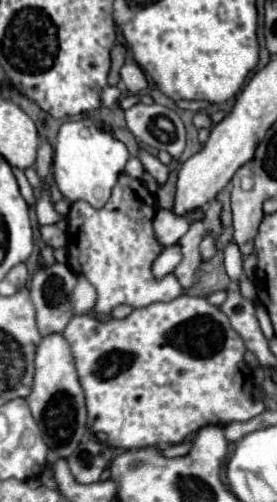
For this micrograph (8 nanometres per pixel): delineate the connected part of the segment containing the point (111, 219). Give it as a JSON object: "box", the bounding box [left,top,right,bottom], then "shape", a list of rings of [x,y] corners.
{"box":[67,174,183,316],"shape":[[[129,174],[119,176],[111,198],[103,208],[95,210],[87,202],[71,204],[67,214],[67,262],[77,276],[85,276],[97,290],[95,314],[109,316],[111,310],[121,304],[145,308],[155,302],[171,302],[183,294],[173,274],[159,282],[151,272],[155,258],[163,250],[159,240],[155,240],[155,212],[155,196],[141,180]]]}

